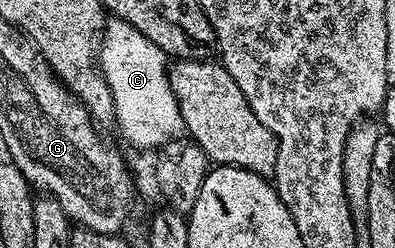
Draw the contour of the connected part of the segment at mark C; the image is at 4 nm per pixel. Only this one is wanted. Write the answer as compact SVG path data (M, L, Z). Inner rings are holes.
M110 18L101 40L99 66L115 101L115 127L125 134L127 142L160 149L172 139L182 138L185 122L169 84L171 63L159 45L147 41L147 37L127 25L127 21Z

